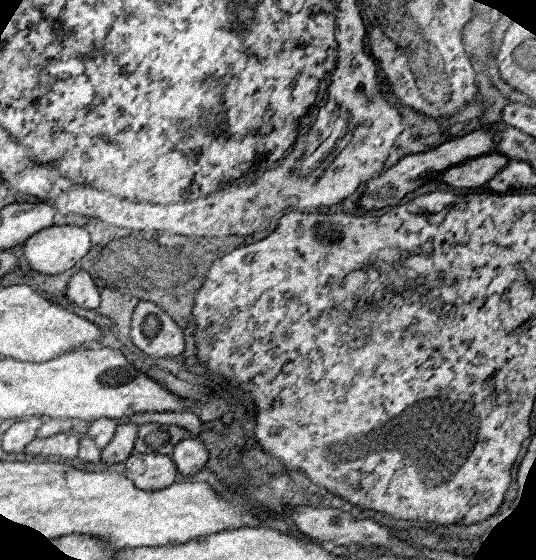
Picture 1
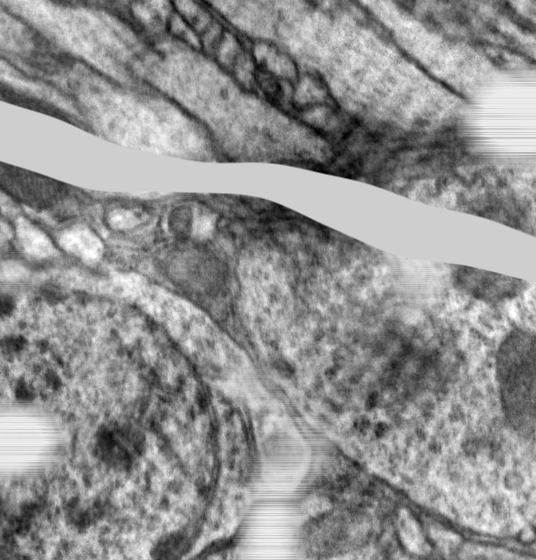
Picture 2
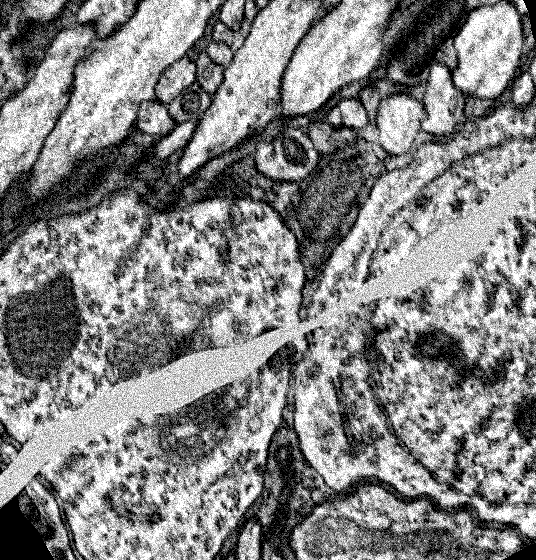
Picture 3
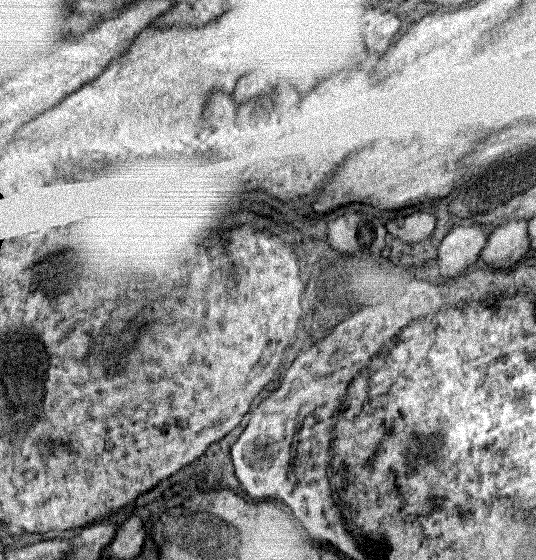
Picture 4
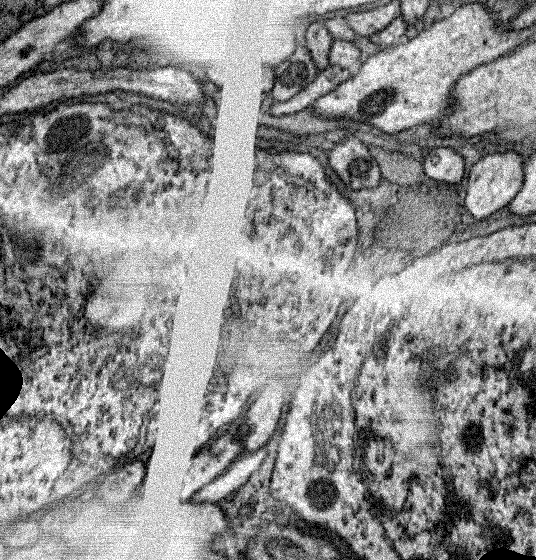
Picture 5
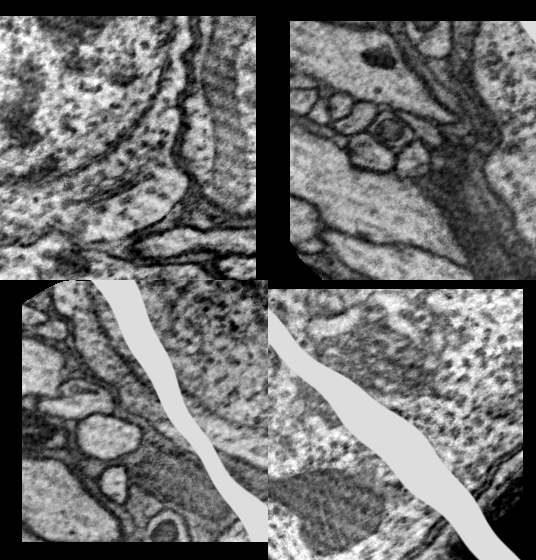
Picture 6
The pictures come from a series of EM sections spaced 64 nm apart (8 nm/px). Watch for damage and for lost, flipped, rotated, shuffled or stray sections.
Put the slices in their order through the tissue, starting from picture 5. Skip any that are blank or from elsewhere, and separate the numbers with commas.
5, 1, 6, 3, 2, 4

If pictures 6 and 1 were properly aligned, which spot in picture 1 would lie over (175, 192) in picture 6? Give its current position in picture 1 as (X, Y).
(392, 128)

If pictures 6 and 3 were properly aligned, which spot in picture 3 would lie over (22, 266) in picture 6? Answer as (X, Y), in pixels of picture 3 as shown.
(279, 299)

